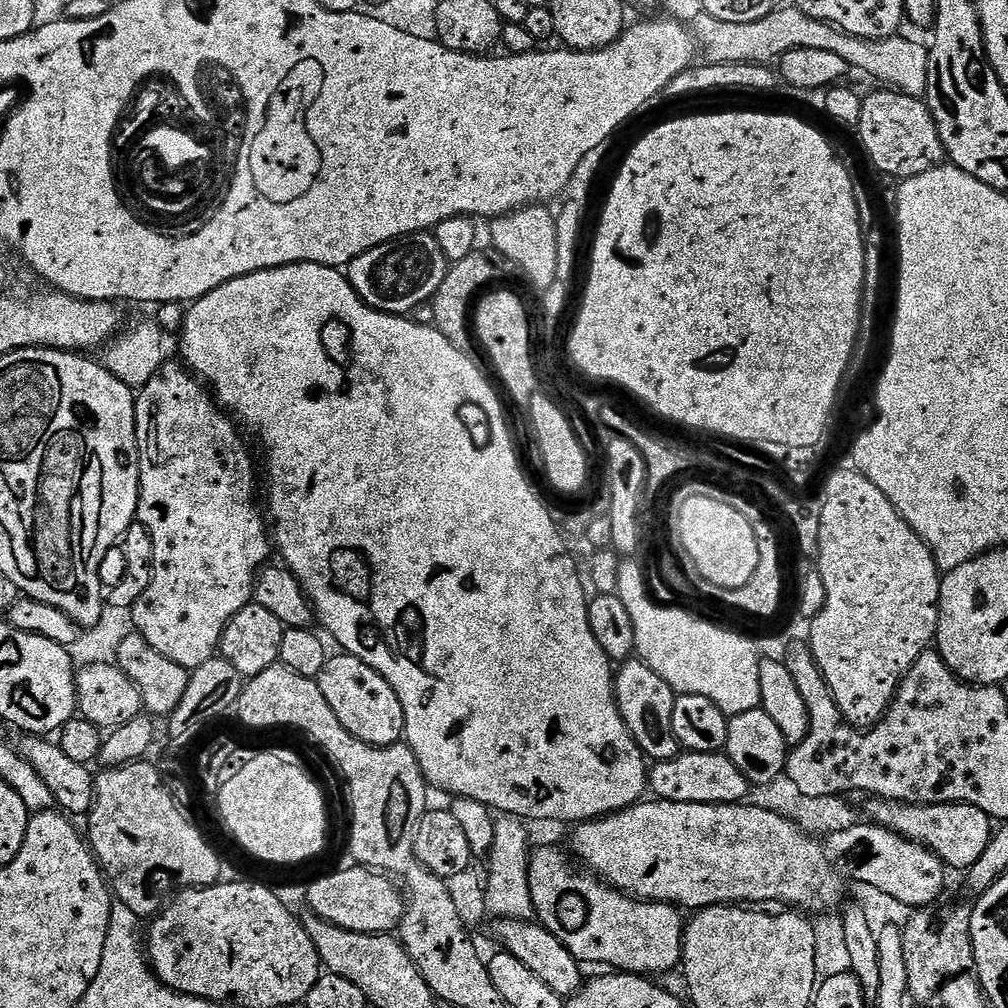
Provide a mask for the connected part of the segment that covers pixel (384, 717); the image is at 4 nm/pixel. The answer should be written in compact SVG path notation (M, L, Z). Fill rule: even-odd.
M347 654L329 655L320 671L318 683L322 694L326 694L326 702L330 702L330 710L338 714L338 722L354 734L362 742L372 744L376 748L388 748L391 744L401 743L404 734L404 711L398 694L366 662Z

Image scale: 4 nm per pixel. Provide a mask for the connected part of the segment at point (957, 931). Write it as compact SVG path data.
M956 908L941 924L935 924L924 910L907 917L908 925L903 925L904 953L906 954L906 974L908 994L913 1001L928 1004L939 997L940 989L955 976L963 976L975 969L974 946L972 945L972 908Z

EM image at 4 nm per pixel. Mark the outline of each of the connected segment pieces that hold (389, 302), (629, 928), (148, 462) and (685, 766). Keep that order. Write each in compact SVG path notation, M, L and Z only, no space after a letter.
M416 232L410 238L391 240L374 250L366 250L366 254L347 265L346 275L354 290L372 308L402 316L412 312L419 304L431 301L438 286L442 286L442 278L446 278L449 267L435 235Z
M540 848L531 853L528 861L530 896L536 910L535 917L544 925L581 965L609 964L609 969L656 978L668 974L681 963L684 955L685 917L675 904L653 904L650 900L638 900L627 892L619 892L611 884L585 870L567 851L560 848Z
M169 362L161 366L158 374L154 374L154 378L150 378L150 382L146 382L146 386L139 389L136 396L136 441L140 451L140 505L136 514L139 523L146 526L154 542L154 562L146 594L142 594L142 598L138 598L136 605L130 609L131 627L140 632L142 638L146 638L146 642L150 642L154 650L158 650L158 654L163 654L164 657L170 658L170 662L178 662L178 666L189 670L202 666L208 659L217 655L220 639L230 618L234 618L234 614L238 614L238 610L242 610L247 604L253 603L252 589L256 586L257 575L260 569L269 563L268 555L274 552L269 525L262 512L260 517L260 512L256 509L256 468L252 465L252 456L248 453L239 431L241 432L241 429L234 423L233 417L221 409L183 363Z
M681 751L679 756L653 763L648 782L655 799L679 804L738 804L749 799L748 779L724 752Z

